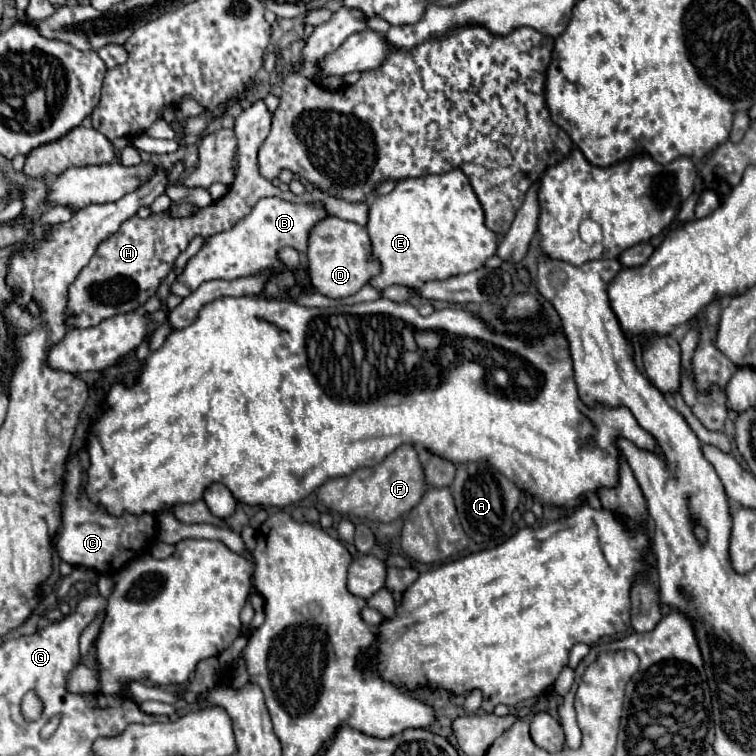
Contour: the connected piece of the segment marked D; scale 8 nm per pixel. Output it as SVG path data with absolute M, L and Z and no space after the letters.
M335 216L321 220L309 236L307 264L315 290L327 298L345 298L361 290L373 276L381 272L381 264L371 256L371 240L365 226Z

